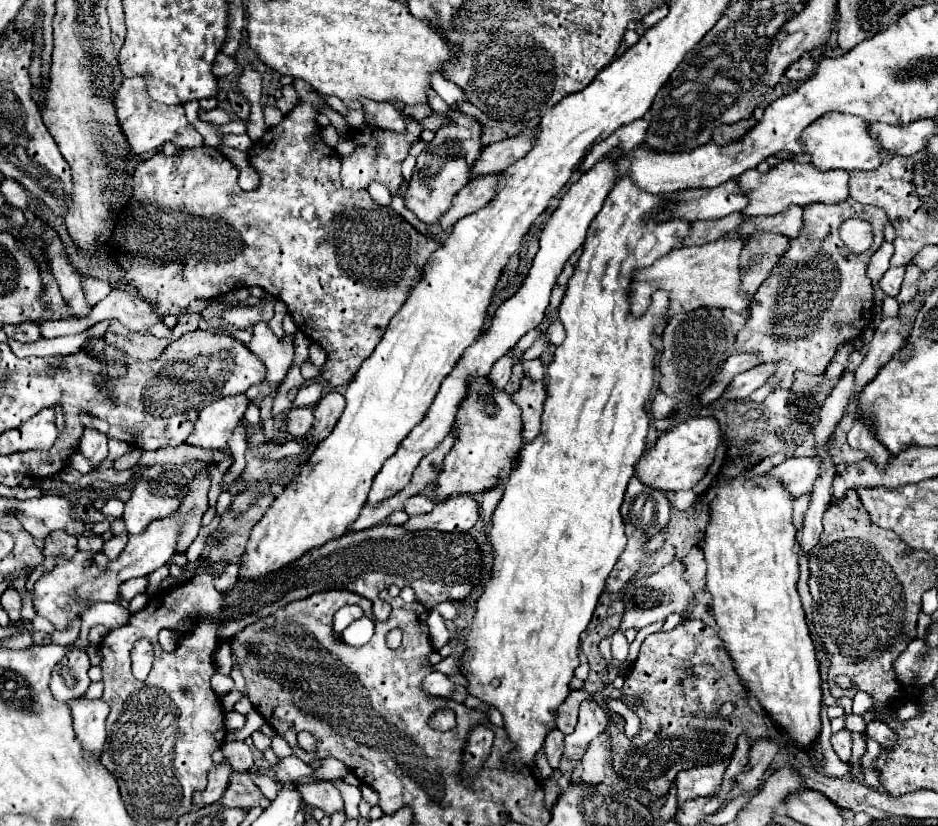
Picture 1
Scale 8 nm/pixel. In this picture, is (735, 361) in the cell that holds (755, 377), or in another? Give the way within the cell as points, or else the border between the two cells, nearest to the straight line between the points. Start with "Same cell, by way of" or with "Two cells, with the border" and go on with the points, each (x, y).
Two cells, with the border (728, 384), (734, 379), (734, 376), (737, 376), (742, 372), (746, 372), (746, 370), (750, 370), (750, 368), (756, 367), (759, 364)

